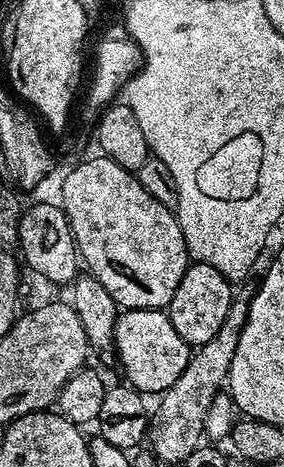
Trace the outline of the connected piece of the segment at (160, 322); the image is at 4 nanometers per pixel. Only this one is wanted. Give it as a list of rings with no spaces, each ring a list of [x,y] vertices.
[[[122,309],[115,323],[114,348],[117,350],[117,364],[125,380],[143,395],[161,395],[168,387],[172,387],[172,383],[180,379],[180,371],[184,371],[192,352],[191,346],[180,339],[180,335],[176,335],[176,327],[172,327],[169,312],[161,309]]]

